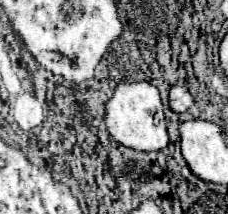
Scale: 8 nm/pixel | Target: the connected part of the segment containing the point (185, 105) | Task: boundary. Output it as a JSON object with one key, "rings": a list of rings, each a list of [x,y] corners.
{"rings":[[[172,87],[168,101],[170,101],[170,109],[176,113],[184,113],[194,105],[194,97],[188,93],[186,87]]]}

